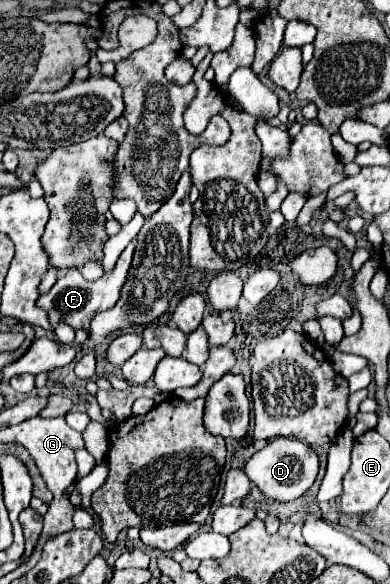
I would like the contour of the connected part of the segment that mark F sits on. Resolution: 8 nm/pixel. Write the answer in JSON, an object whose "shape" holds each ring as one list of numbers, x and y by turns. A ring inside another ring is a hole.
{"shape":[[135,241,129,243,129,247,121,253,121,257,119,257,119,261,117,261,117,267,113,269,113,273,111,273,109,277,101,277,101,279,95,281,95,283,87,283,87,281,81,277,81,273,79,273,77,269,73,269,73,271,65,273,65,277,61,277,61,279,51,287,51,291,47,291,45,295,41,295,41,297,37,299,37,307,47,313,51,327,57,327,57,323,63,321,63,323,71,325,75,331,83,329,83,331,87,333,87,337,91,339,91,337,93,337,93,335,91,335,91,329,89,329,91,319,93,319,93,315,95,315,97,311,107,311,107,309,111,309,111,307,117,303,119,289,121,289,121,285,123,285,123,281,125,281,125,277,127,277,129,265,131,265,133,249,135,249]]}

